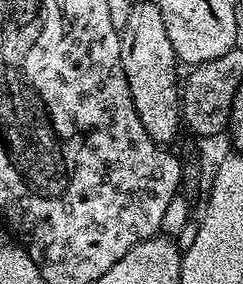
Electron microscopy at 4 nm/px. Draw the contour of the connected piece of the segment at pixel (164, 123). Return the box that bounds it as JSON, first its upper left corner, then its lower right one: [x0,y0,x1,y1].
[121,24,181,146]

